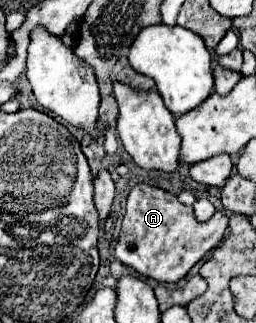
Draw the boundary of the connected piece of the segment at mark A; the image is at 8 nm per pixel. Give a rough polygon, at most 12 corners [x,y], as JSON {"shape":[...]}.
{"shape":[[151,184],[129,192],[117,258],[179,282],[223,240],[229,218]]}

